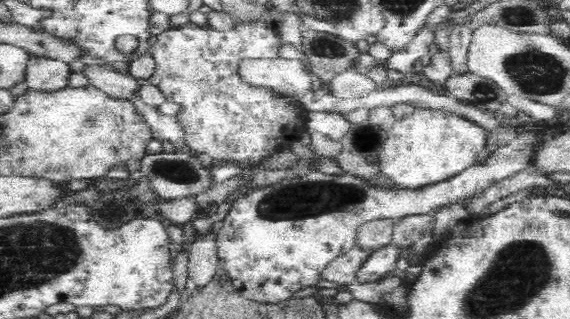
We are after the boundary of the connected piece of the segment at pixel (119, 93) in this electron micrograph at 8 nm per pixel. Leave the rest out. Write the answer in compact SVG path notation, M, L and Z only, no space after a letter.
M87 66L84 74L94 88L124 102L134 102L144 85L144 82L129 73L113 71L110 67Z

